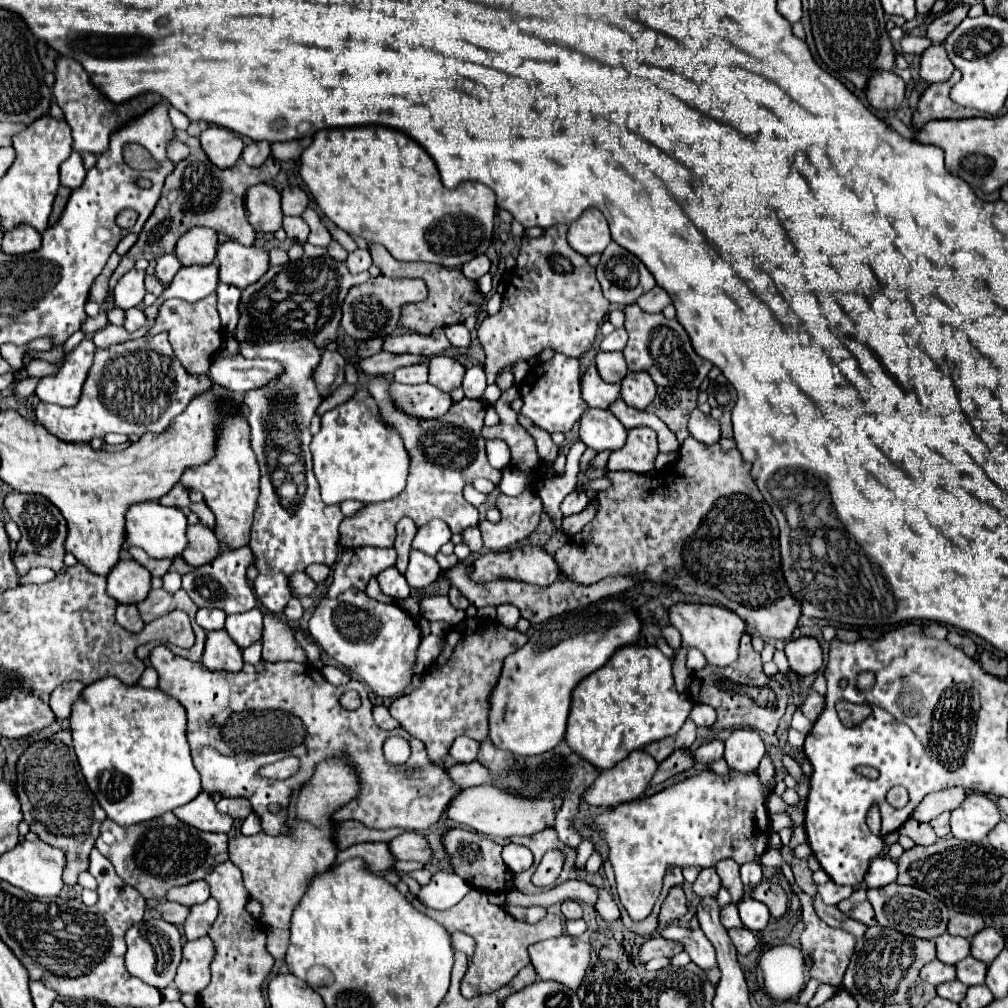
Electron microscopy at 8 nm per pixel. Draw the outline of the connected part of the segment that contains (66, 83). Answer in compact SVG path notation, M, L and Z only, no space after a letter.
M57 58L57 70L54 71L55 83L53 84L53 96L57 104L61 106L65 120L69 122L73 130L73 150L75 152L91 152L91 154L103 154L109 148L109 136L117 132L121 126L125 126L131 118L143 116L149 108L155 104L161 104L161 96L147 94L147 96L137 96L135 100L127 104L109 104L101 96L101 92L91 84L87 72L83 66L71 58Z

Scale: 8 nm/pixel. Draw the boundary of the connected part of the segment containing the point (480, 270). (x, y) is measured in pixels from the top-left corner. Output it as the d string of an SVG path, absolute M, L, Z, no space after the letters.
M475 256L473 260L463 264L463 274L469 280L477 280L487 272L489 272L489 258L487 256Z

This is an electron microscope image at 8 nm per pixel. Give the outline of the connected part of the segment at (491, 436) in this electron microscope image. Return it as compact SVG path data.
M511 386L507 392L501 394L501 398L495 402L497 414L499 414L499 424L491 426L491 428L483 428L483 438L485 440L503 440L507 442L509 450L511 450L511 466L525 472L525 474L533 474L539 472L543 460L537 454L535 442L533 438L523 430L523 426L517 422L517 412L513 412L509 408L509 402L517 398L517 388Z

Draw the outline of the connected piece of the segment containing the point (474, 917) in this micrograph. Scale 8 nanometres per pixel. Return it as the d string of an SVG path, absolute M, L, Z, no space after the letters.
M471 890L457 906L439 912L439 910L431 910L427 906L423 906L411 892L407 892L407 900L423 914L431 916L433 920L437 920L449 934L453 932L465 932L475 940L475 954L469 962L469 968L461 980L461 994L465 998L475 998L481 994L489 994L499 990L501 986L505 986L523 966L529 964L529 956L527 956L527 948L535 942L547 940L547 938L557 938L563 934L563 922L559 916L555 914L547 914L541 922L537 924L525 924L515 920L513 916L509 916L503 908L495 906L489 902L485 892L479 890Z

